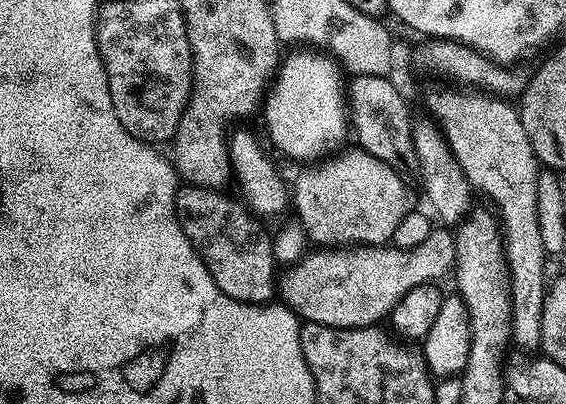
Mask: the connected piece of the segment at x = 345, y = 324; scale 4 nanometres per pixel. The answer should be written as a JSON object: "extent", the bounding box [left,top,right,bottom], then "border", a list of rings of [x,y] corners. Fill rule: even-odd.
{"extent":[279,227,457,328],"border":[[[434,227],[431,234],[427,234],[427,238],[423,238],[423,242],[414,248],[394,248],[392,246],[329,246],[324,250],[313,250],[303,255],[297,263],[290,263],[285,273],[279,276],[279,300],[285,307],[290,308],[302,321],[310,324],[322,324],[323,326],[335,326],[336,328],[372,328],[382,323],[381,319],[388,317],[392,313],[393,307],[405,297],[411,290],[415,290],[415,286],[420,284],[432,284],[440,281],[440,276],[445,276],[454,271],[457,263],[457,237],[448,227]]]}

